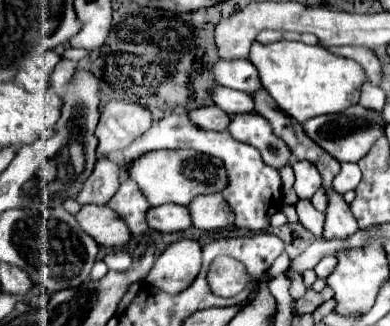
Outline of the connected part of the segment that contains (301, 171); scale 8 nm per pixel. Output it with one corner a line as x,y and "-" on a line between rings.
295,162
293,170
295,170
295,186
293,186
293,190
297,192
297,196
301,200
311,200
313,194
321,186
321,176
319,176
317,168
311,162

